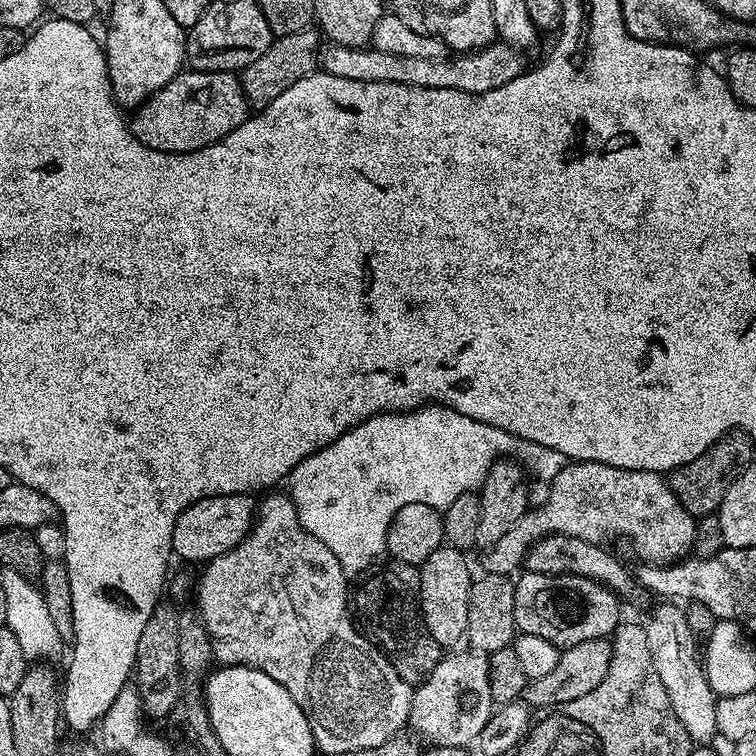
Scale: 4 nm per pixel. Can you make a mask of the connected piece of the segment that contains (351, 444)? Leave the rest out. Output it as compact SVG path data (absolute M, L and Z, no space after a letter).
M426 404L410 412L382 412L355 424L346 434L298 462L298 466L294 466L292 473L286 477L286 492L298 510L301 526L314 534L318 542L334 550L334 558L338 558L345 572L360 574L371 569L379 561L376 559L380 555L385 555L388 527L402 506L410 502L422 502L431 508L443 510L450 506L450 502L454 502L454 498L480 489L492 465L508 457L519 461L530 473L531 479L536 479L541 486L551 482L566 463L566 458L558 454L558 450L520 440L498 426L466 418L466 414L458 414L458 410L453 408Z

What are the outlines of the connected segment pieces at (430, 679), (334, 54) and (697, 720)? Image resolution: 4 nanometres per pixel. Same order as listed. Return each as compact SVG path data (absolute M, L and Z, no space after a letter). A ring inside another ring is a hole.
M453 651L434 666L434 670L421 684L415 685L407 727L421 741L437 748L468 748L479 741L482 726L491 718L494 701L490 692L490 666L483 652Z
M493 42L475 52L452 54L442 60L430 58L406 58L402 54L386 54L371 46L351 48L341 44L329 43L322 52L323 71L338 78L350 78L354 82L394 82L419 88L445 88L459 92L485 92L498 90L526 71L525 53L510 44Z
M660 602L646 619L646 639L650 642L650 654L654 654L654 666L658 666L658 678L662 678L662 686L666 686L670 706L674 706L674 714L678 714L678 722L686 726L686 734L697 745L709 743L711 736L717 735L716 701L708 676L704 673L701 657L696 656L698 636L687 625L685 609L676 602Z

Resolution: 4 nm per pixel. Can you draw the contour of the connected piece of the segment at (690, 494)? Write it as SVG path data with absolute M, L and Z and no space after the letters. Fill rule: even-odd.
M727 432L717 438L705 452L698 454L694 462L667 473L668 485L691 516L699 518L719 513L722 498L726 498L726 490L734 482L734 478L738 478L738 474L742 474L742 470L753 463L752 448L754 441L745 432Z

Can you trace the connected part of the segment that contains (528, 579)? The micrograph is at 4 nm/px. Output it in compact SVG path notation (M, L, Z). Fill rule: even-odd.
M521 571L520 580L515 581L514 590L514 622L520 632L538 634L538 638L546 638L546 642L554 642L556 647L563 650L578 646L578 642L590 642L590 638L608 638L620 627L621 597L606 586L581 576L547 576Z

